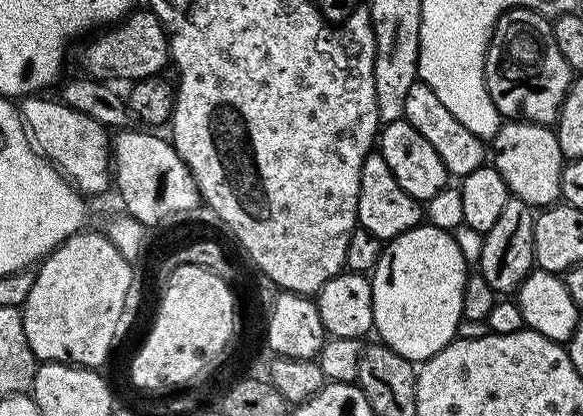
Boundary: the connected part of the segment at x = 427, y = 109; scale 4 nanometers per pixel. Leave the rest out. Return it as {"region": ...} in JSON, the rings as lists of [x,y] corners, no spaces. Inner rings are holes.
{"region":[[[421,79],[415,81],[414,86],[409,88],[401,116],[408,123],[412,123],[412,127],[416,127],[416,131],[420,131],[420,135],[424,135],[428,143],[432,143],[436,155],[444,159],[444,167],[451,178],[467,177],[479,166],[487,164],[487,142],[472,135],[472,131],[468,131],[468,127],[464,127],[464,123],[460,123],[460,119],[456,119],[456,115],[452,115],[452,111],[448,111],[448,107],[444,107],[440,99],[436,99],[436,91],[432,91],[432,87],[425,85]]]}

